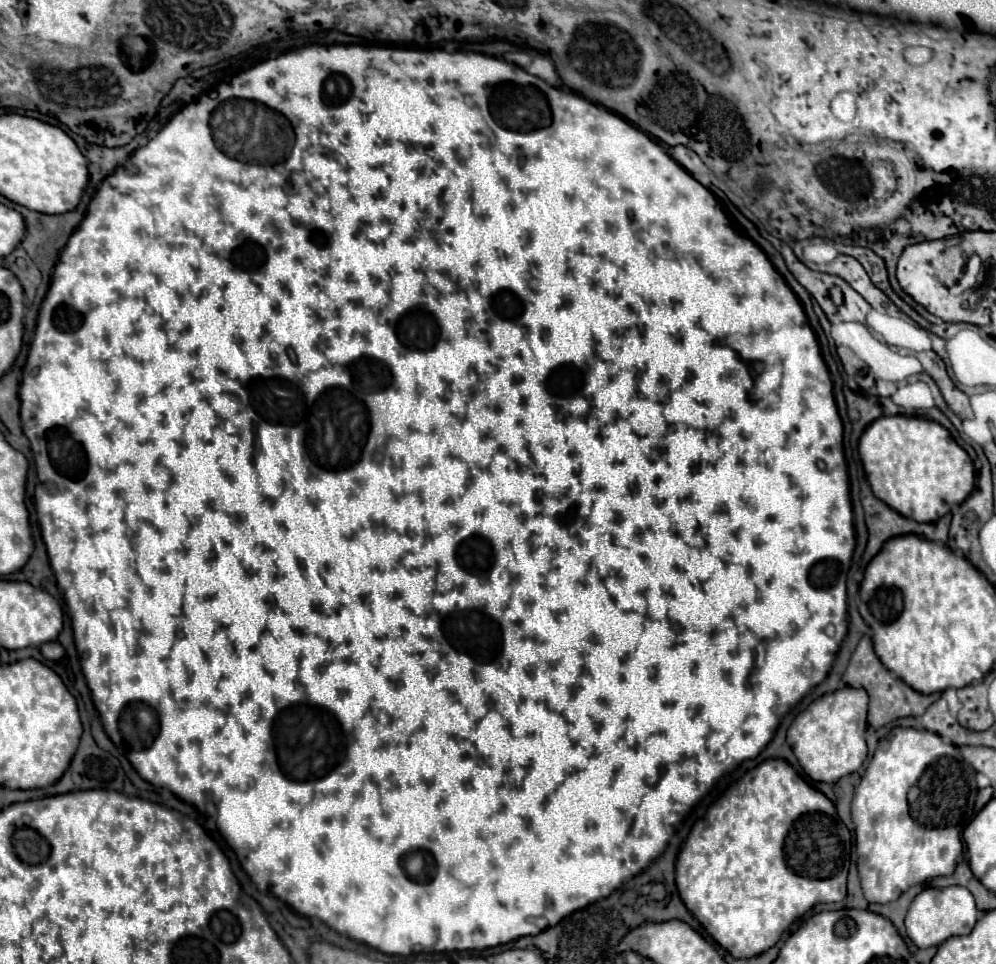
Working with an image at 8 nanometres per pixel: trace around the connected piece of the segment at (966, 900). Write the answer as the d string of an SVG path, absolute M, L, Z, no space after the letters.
M948 886L948 888L926 888L922 890L910 904L906 914L906 936L918 946L938 946L952 936L970 934L978 920L978 910L974 898L964 886Z

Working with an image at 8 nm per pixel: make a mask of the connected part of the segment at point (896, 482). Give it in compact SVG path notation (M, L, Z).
M880 416L866 428L858 444L874 496L906 518L934 522L952 506L966 500L974 488L974 466L970 456L952 440L950 432L918 416Z

